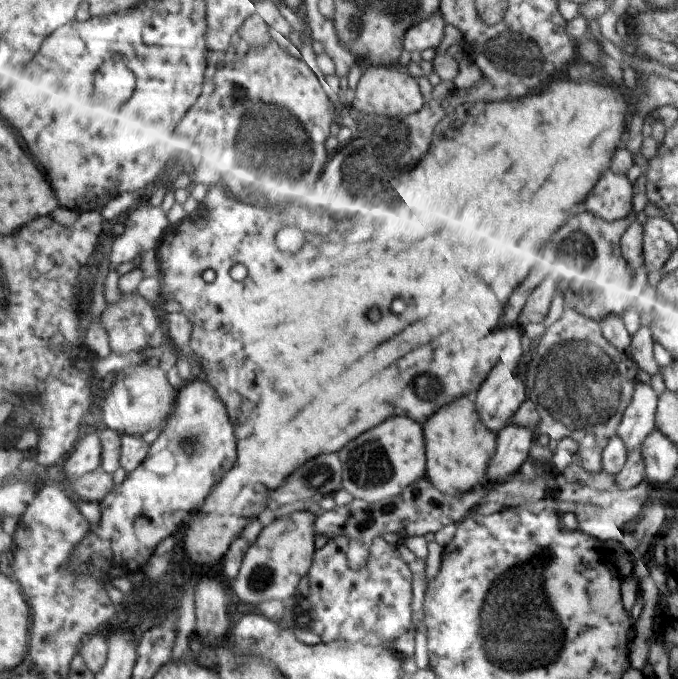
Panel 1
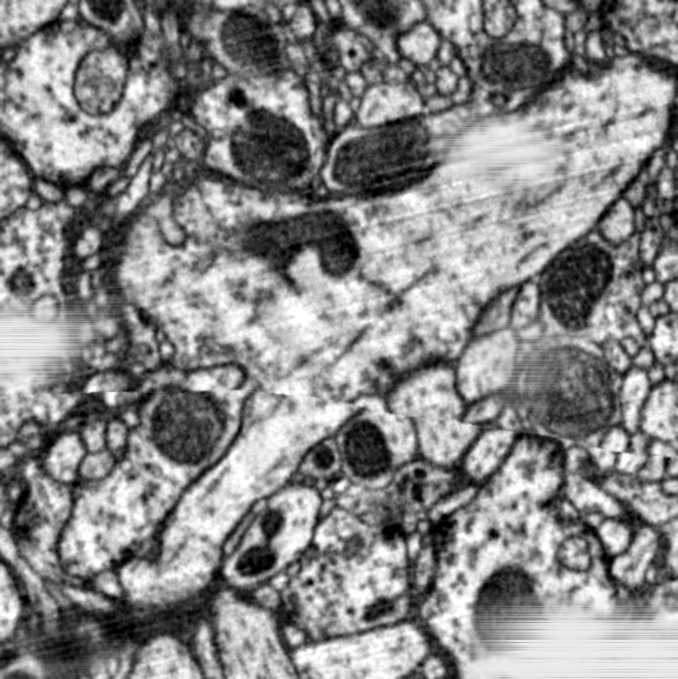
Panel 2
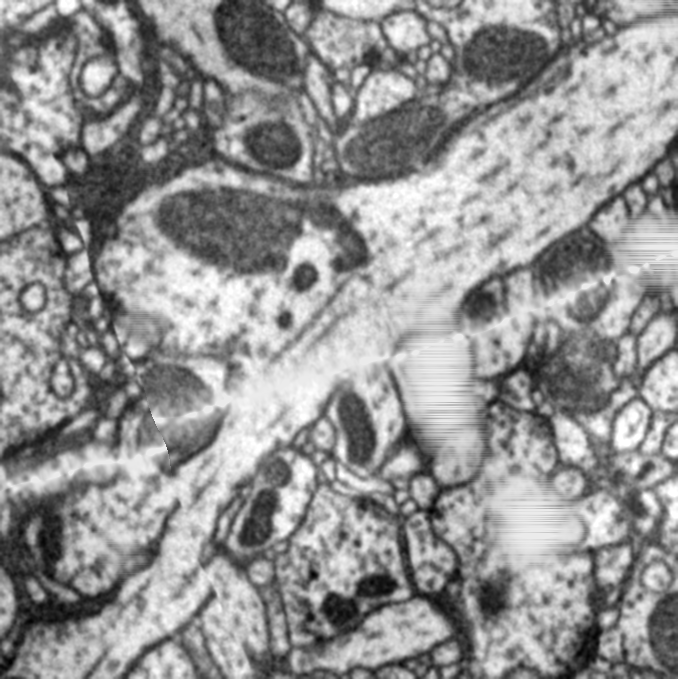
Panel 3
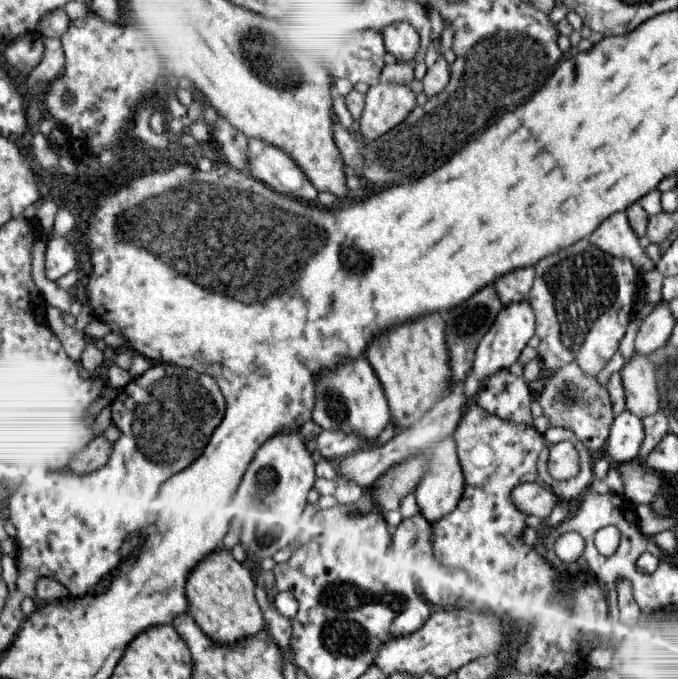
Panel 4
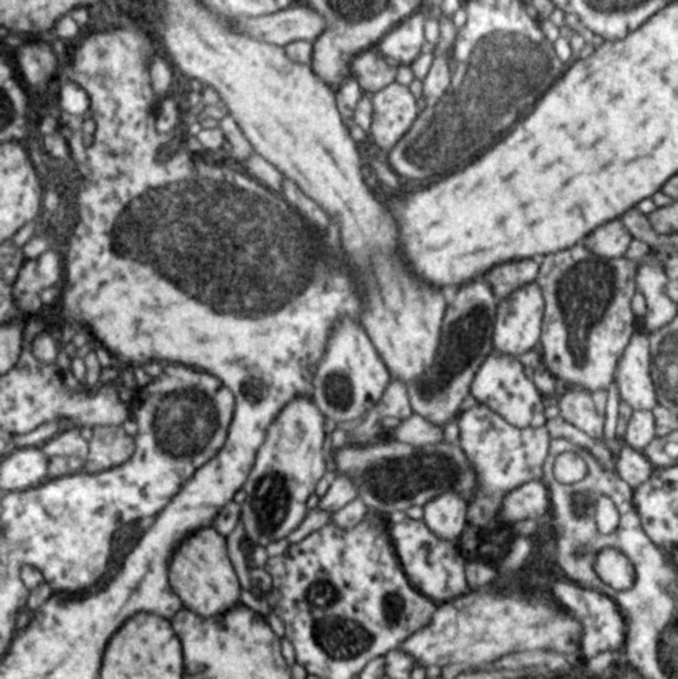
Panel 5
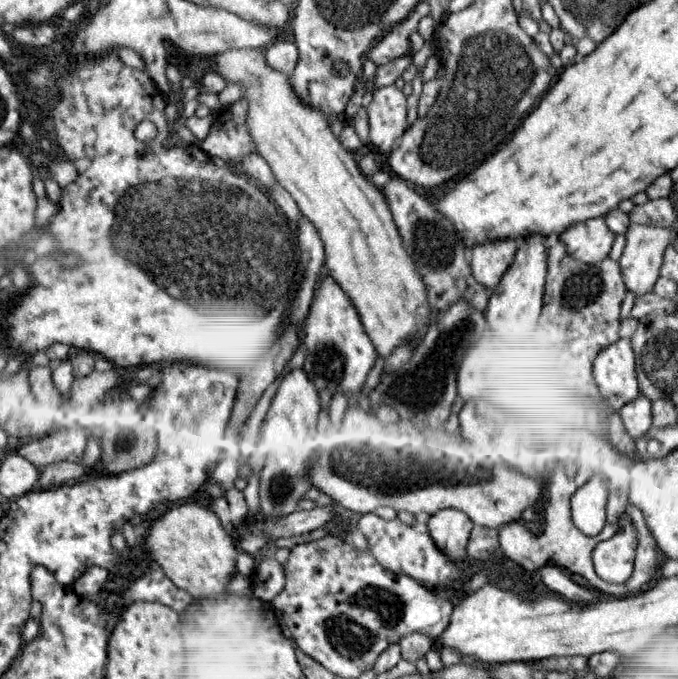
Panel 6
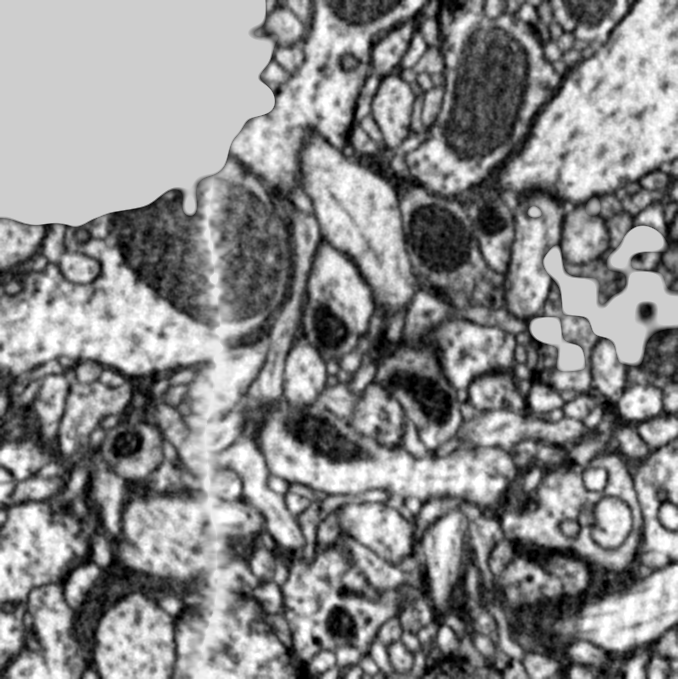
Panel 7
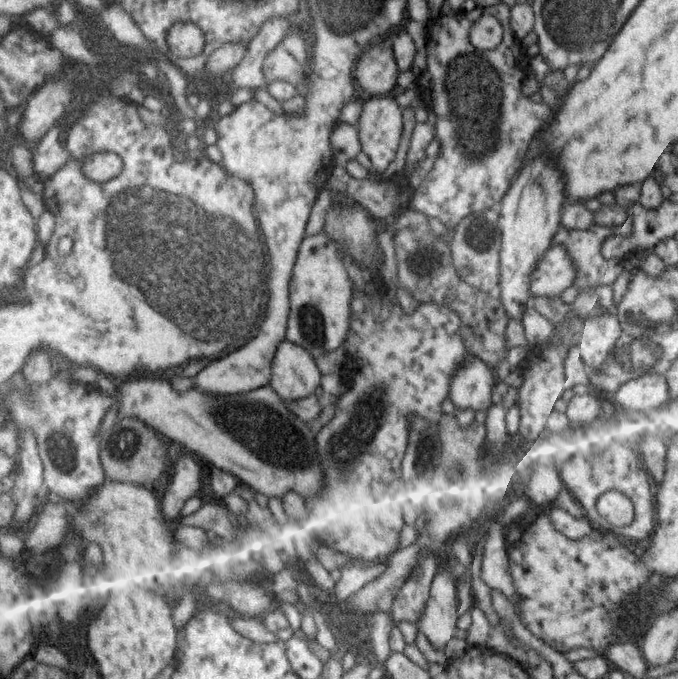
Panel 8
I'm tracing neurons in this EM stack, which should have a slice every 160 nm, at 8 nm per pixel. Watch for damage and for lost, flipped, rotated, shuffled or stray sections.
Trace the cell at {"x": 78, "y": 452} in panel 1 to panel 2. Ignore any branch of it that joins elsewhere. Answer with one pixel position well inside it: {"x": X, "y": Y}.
{"x": 66, "y": 455}

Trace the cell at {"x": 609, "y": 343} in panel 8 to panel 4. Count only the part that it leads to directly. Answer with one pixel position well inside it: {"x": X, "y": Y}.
{"x": 639, "y": 383}

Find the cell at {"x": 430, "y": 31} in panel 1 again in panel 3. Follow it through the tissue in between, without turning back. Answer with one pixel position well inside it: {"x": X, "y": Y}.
{"x": 406, "y": 31}

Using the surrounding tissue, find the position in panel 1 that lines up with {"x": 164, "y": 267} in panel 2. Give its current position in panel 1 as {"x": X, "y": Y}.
{"x": 190, "y": 281}

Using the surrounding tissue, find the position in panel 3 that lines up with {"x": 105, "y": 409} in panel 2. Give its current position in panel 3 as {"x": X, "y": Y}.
{"x": 93, "y": 426}

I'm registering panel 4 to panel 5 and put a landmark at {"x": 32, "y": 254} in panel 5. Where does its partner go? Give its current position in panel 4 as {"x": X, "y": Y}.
{"x": 24, "y": 252}

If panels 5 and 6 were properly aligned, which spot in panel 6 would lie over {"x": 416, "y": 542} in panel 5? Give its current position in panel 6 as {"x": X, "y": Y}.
{"x": 422, "y": 543}

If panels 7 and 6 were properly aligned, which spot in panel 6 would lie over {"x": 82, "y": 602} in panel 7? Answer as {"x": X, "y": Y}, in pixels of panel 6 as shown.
{"x": 88, "y": 596}

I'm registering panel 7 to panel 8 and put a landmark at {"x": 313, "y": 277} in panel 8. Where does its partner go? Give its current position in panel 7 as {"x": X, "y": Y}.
{"x": 326, "y": 255}

